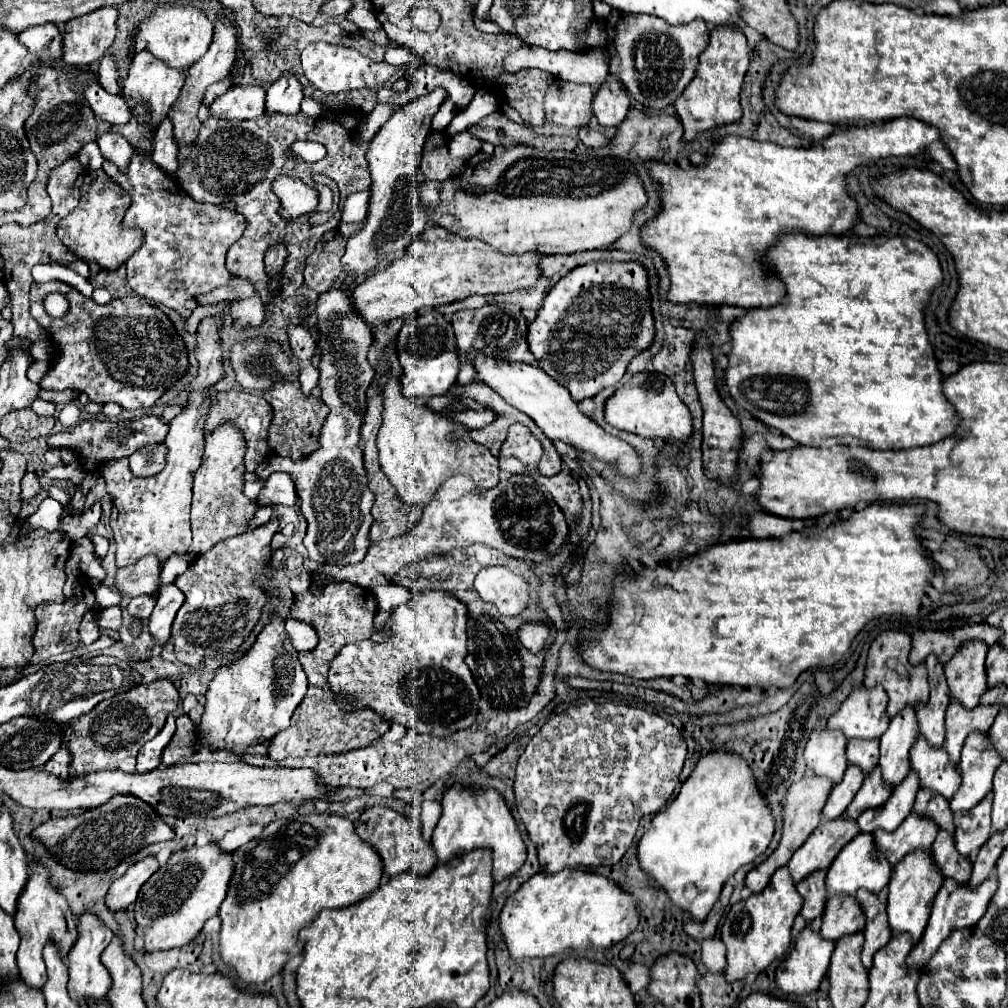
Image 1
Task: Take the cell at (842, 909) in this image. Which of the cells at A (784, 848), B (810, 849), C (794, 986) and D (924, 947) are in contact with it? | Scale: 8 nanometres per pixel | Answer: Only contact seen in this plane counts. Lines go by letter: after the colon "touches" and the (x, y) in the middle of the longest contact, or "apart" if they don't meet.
A: apart
B: apart
C: touches (825, 939)
D: apart

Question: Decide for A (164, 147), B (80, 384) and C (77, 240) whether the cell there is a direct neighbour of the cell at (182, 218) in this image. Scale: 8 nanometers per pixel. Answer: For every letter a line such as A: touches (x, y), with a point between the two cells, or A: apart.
A: touches (161, 168)
B: touches (143, 297)
C: touches (121, 187)

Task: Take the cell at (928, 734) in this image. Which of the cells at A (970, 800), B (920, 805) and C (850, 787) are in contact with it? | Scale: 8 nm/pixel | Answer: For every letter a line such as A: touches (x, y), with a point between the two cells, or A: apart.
A: apart
B: apart
C: apart

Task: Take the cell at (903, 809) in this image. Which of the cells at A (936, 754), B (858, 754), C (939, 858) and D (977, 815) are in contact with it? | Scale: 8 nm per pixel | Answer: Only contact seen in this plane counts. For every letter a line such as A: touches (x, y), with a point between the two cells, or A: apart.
A: touches (917, 777)
B: apart
C: apart
D: apart

